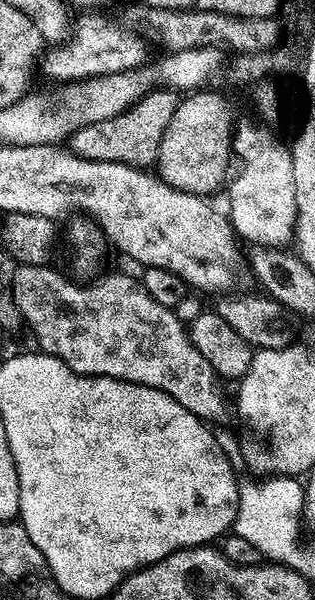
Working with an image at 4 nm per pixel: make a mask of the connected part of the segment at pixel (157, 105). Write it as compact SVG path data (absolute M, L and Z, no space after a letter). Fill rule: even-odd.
M171 90L149 92L121 114L105 118L105 122L93 122L78 128L69 137L70 151L86 160L117 162L134 168L150 169L158 161L161 138L165 138L165 126L169 126L169 118L173 118L173 110L177 110L179 101L180 97Z

